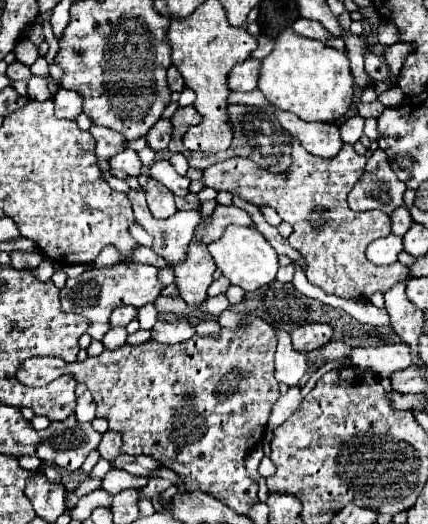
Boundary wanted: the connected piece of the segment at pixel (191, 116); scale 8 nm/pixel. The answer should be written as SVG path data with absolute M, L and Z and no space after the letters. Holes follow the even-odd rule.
M189 105L189 107L179 107L179 109L177 109L177 113L171 117L171 123L173 123L173 127L177 129L177 131L173 133L171 149L175 149L175 151L183 151L181 135L185 133L185 129L187 129L187 127L197 125L199 121L201 121L201 115L195 111L195 107L193 107L193 105ZM175 141L177 141L177 143L175 143Z

